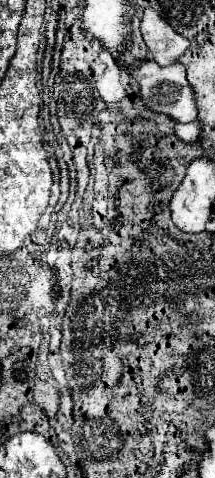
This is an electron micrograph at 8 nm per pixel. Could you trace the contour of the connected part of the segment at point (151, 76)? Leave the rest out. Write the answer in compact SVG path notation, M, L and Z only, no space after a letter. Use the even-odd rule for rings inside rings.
M138 60L138 62L130 64L130 74L138 80L140 96L144 98L146 106L152 112L166 114L176 122L194 122L196 120L198 110L196 110L196 102L192 96L192 88L184 76L184 68L178 62L162 68L154 60Z

